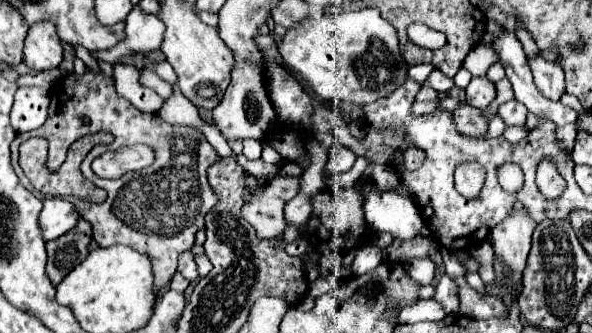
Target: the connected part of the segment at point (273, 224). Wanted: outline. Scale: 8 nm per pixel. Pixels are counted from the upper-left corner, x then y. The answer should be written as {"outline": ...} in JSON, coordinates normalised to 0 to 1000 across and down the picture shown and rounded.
{"outline":[[[468,532],[461,562],[451,538],[441,538],[441,574],[421,580],[414,598],[410,646],[434,688],[441,712],[468,712],[481,694],[485,670],[478,658],[478,622],[488,598],[505,580],[502,532]]]}

